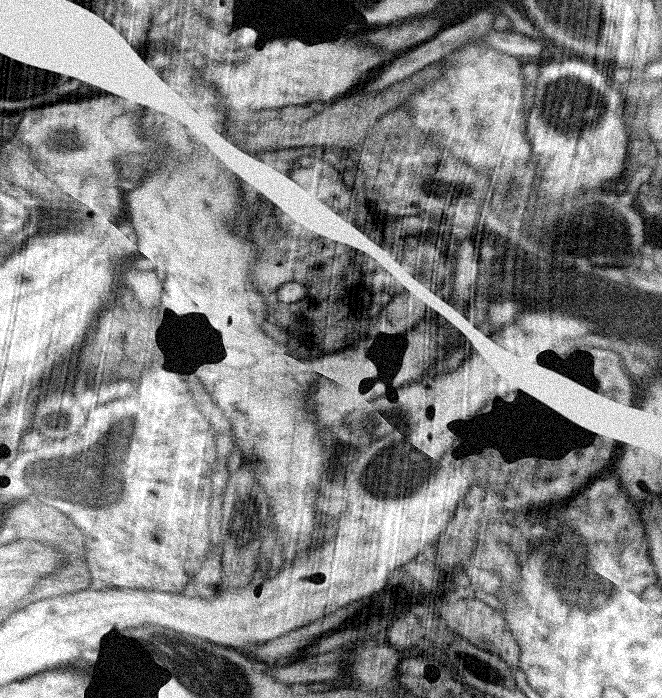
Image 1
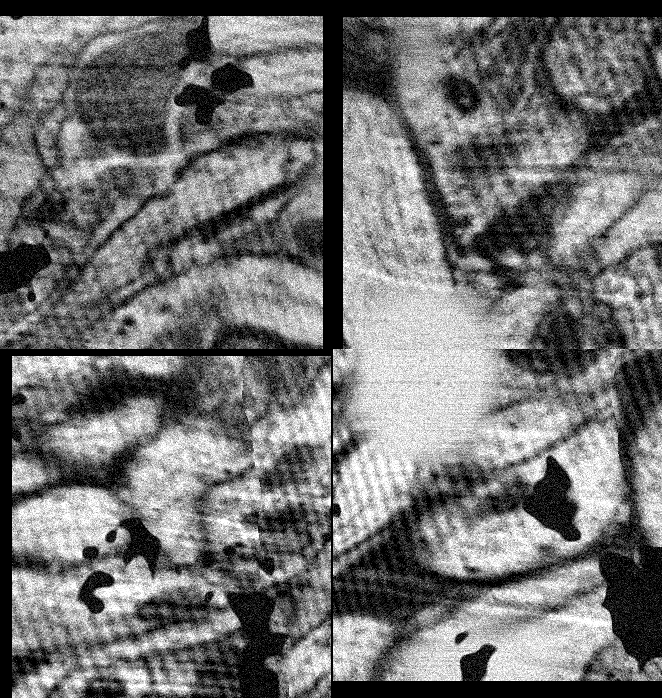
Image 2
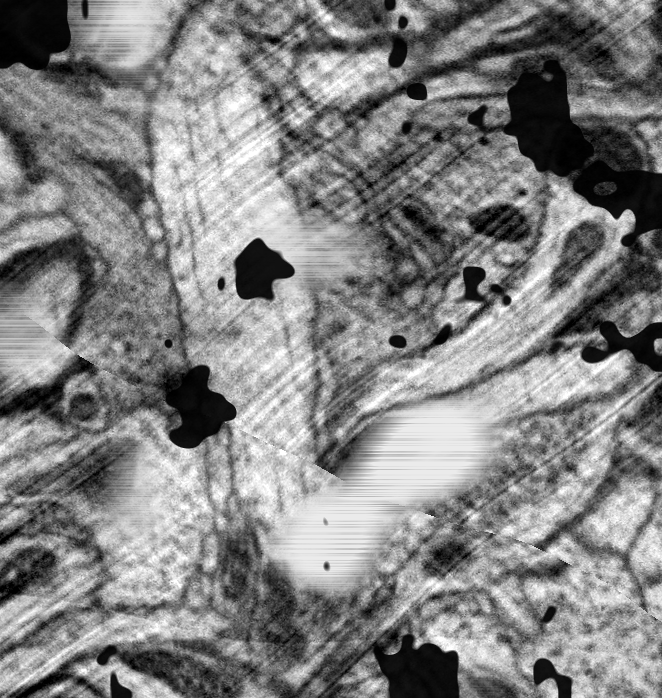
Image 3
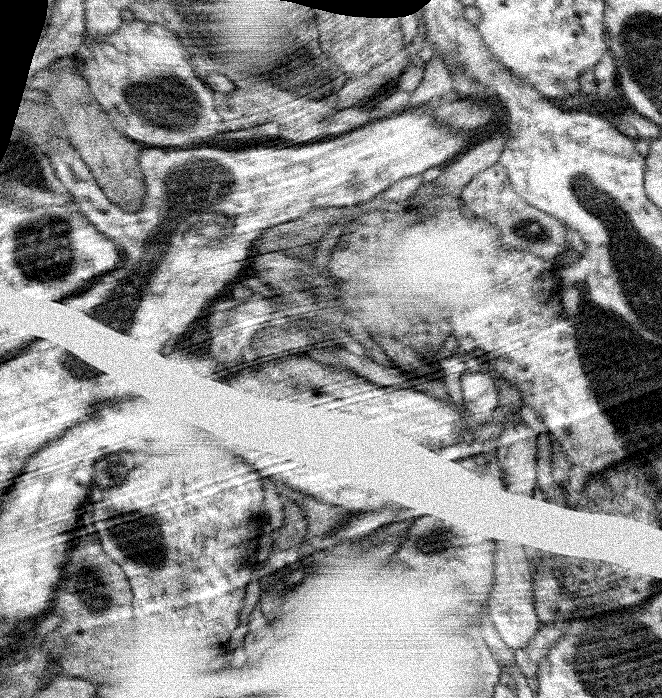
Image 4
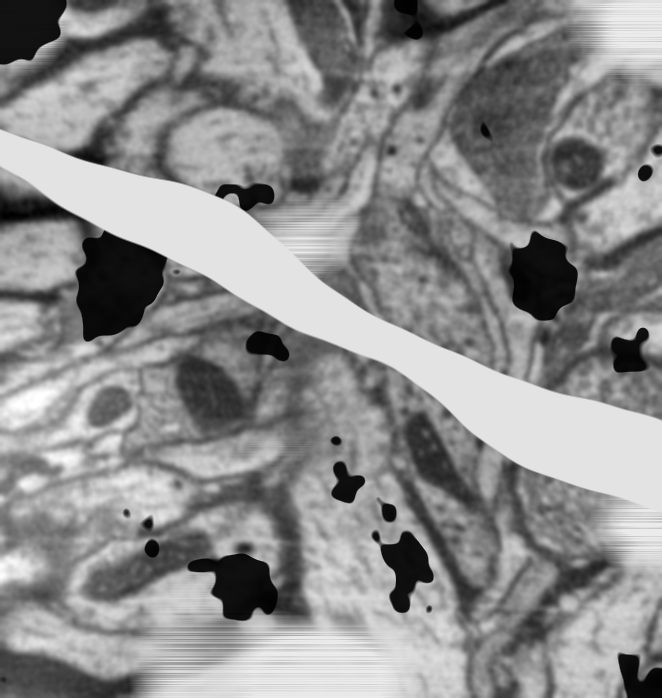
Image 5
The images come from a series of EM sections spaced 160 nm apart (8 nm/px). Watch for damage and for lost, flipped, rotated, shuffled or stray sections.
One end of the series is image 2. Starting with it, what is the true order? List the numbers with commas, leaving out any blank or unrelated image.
2, 5, 3, 1, 4

